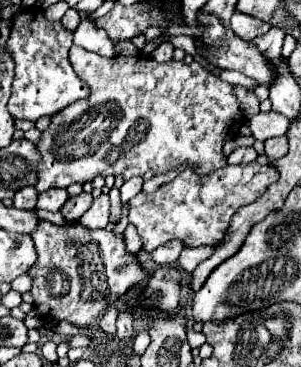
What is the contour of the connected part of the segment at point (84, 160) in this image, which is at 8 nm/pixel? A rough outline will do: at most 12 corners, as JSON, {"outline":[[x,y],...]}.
{"outline":[[76,45],[90,95],[42,133],[38,193],[226,167],[246,121],[200,63]]}

